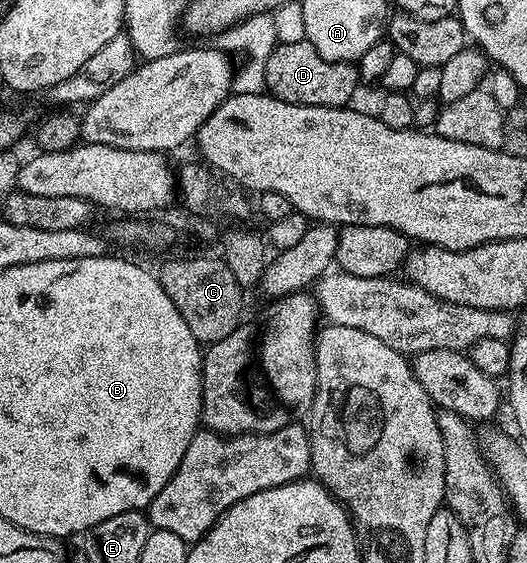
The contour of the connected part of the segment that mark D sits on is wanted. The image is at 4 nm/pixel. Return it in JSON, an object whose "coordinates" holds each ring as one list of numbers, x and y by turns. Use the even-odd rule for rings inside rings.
{"coordinates":[[299,37,296,43,280,42,268,59,265,68,267,91,276,99,302,107,345,107,352,101,355,90,361,87,359,68,355,63,325,61,317,49]]}

